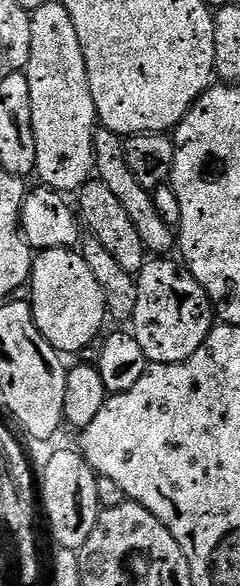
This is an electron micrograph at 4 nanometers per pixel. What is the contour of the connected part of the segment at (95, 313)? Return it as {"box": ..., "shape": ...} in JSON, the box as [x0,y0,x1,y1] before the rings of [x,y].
{"box":[28,247,107,356],"shape":[[[60,247],[40,252],[33,261],[28,291],[39,333],[62,356],[84,352],[102,334],[101,326],[107,323],[103,289],[99,289],[99,281],[95,281],[87,261],[76,250]]]}

